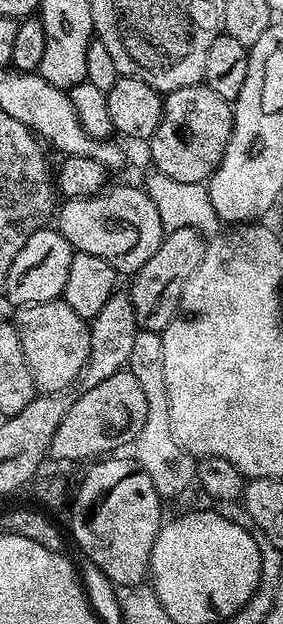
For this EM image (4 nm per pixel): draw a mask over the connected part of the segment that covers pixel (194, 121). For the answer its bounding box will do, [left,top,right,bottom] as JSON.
[148,82,234,183]

